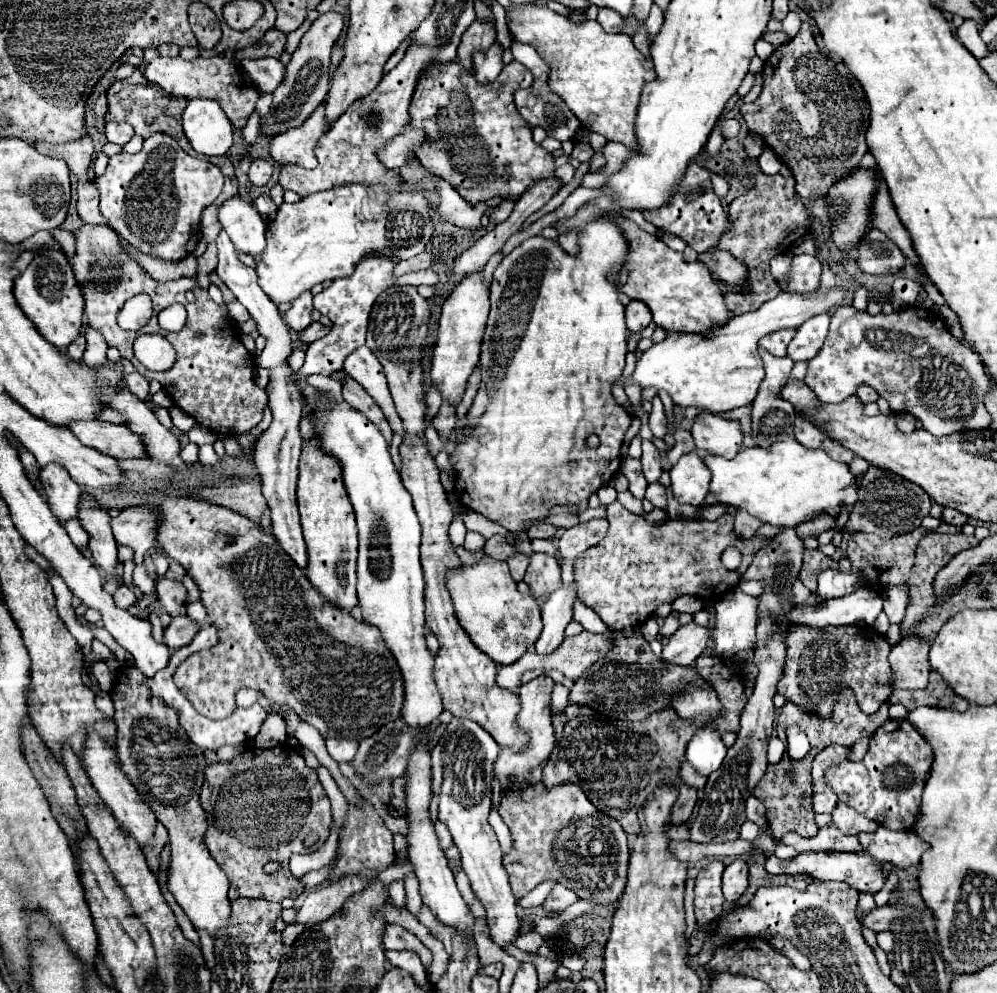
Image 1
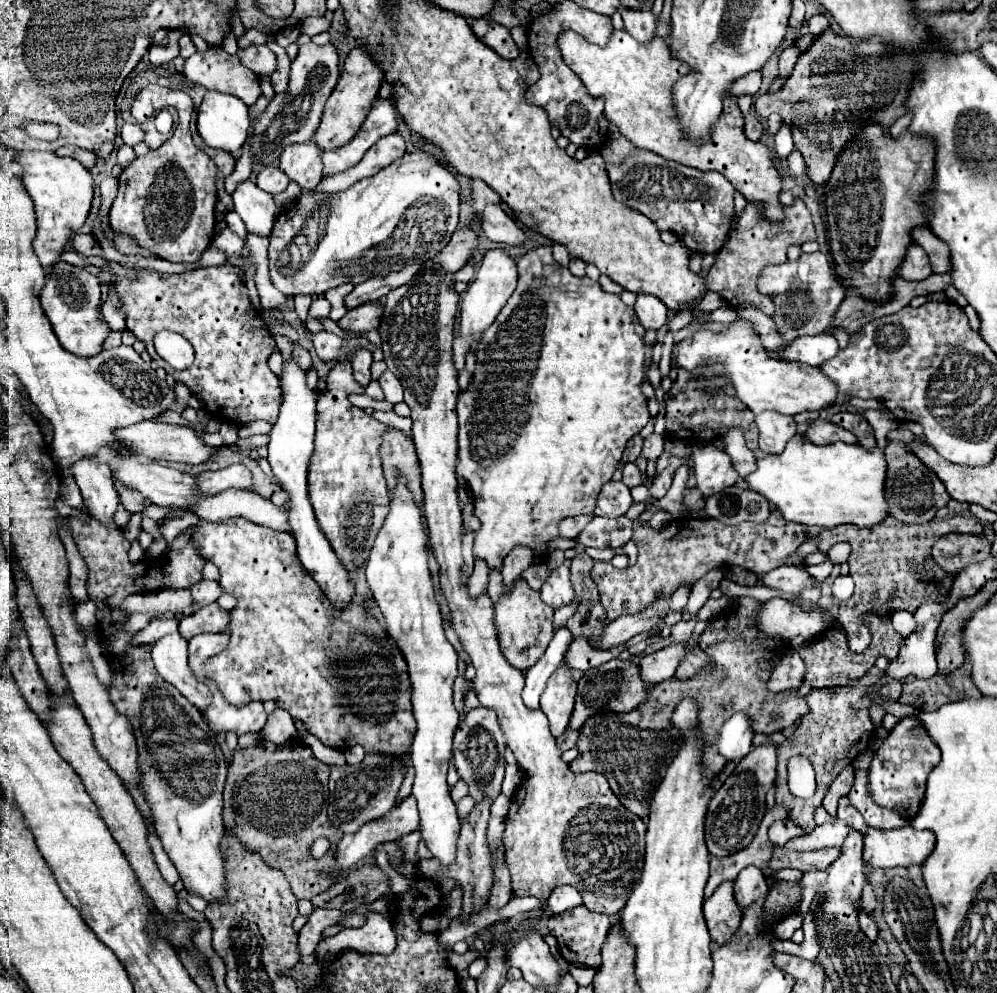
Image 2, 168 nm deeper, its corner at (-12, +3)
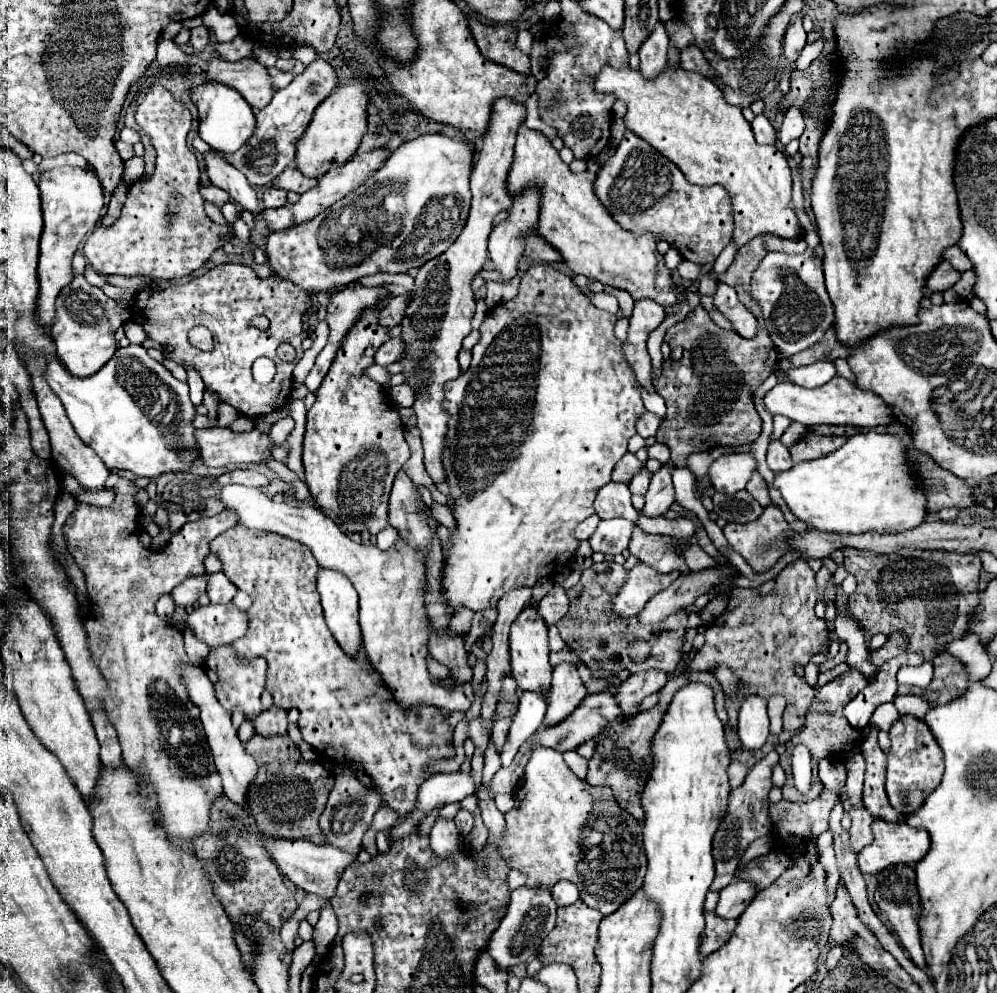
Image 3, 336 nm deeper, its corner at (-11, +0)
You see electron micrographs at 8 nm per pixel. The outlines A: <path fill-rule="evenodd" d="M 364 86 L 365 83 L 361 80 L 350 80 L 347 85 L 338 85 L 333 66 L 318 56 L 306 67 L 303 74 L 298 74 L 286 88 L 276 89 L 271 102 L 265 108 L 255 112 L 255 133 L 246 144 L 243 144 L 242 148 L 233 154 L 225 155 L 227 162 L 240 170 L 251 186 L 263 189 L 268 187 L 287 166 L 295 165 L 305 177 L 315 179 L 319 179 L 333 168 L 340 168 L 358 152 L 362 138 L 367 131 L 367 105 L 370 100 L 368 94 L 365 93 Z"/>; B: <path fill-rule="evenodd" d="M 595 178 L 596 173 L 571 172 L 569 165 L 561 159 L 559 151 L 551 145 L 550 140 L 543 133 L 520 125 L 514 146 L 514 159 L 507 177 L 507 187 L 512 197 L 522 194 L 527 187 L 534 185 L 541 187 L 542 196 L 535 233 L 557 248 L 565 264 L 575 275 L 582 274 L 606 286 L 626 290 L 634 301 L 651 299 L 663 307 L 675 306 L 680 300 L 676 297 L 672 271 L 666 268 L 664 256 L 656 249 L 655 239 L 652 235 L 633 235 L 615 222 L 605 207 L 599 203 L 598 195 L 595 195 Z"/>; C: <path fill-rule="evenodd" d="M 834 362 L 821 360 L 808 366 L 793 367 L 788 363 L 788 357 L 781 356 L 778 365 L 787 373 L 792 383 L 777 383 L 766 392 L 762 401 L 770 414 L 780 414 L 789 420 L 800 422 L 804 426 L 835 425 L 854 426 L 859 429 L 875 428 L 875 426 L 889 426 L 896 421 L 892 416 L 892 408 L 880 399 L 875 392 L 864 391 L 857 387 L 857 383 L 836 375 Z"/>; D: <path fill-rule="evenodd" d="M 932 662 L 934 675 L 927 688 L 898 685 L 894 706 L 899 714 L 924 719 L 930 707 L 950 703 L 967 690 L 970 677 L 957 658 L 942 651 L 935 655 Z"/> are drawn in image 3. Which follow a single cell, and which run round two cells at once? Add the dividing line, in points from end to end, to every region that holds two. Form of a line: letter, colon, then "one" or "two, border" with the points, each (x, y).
A: two, border (338, 86), (315, 109), (305, 130), (297, 140), (295, 164)
B: one
C: two, border (835, 375), (818, 387), (809, 388), (794, 382), (792, 383)
D: two, border (898, 695), (922, 695), (930, 706)

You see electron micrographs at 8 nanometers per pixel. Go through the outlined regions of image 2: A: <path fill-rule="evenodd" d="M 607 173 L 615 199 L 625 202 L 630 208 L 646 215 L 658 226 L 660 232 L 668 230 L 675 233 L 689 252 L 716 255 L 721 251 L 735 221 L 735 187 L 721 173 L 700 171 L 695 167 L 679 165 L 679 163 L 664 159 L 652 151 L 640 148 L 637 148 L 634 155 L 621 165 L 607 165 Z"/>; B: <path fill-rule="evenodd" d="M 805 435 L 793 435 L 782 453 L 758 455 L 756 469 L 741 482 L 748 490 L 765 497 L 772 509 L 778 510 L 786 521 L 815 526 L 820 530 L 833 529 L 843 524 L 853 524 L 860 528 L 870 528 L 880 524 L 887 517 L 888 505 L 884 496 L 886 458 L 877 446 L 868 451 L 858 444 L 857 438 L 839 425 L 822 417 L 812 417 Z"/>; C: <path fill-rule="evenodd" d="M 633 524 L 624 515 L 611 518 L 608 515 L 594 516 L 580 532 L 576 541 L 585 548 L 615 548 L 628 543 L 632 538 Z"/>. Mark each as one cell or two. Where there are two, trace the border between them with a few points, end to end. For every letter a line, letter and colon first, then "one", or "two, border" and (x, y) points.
A: one
B: two, border (804, 436), (815, 444), (827, 444), (836, 441), (857, 444)
C: one

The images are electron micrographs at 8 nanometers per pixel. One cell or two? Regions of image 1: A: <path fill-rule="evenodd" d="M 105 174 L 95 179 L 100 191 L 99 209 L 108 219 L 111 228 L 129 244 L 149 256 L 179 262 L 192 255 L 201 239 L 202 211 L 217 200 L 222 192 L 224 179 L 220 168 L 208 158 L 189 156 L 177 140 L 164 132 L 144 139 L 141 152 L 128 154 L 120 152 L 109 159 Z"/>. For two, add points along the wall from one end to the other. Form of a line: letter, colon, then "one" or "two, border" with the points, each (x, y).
A: one

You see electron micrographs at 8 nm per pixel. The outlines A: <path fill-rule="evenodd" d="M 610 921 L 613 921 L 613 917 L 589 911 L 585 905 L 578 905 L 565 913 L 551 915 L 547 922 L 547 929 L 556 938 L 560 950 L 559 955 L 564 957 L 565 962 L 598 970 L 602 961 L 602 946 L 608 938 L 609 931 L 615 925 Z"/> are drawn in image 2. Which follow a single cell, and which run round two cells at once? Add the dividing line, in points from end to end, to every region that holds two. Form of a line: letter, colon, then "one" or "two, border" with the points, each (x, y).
A: one

